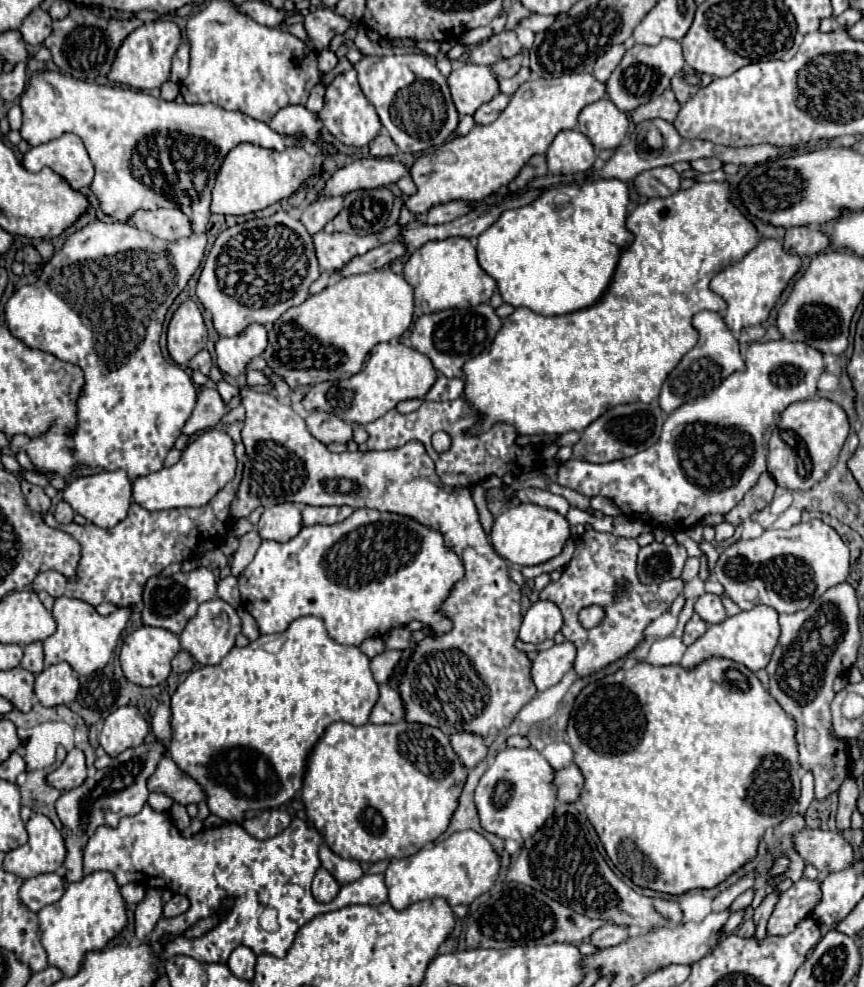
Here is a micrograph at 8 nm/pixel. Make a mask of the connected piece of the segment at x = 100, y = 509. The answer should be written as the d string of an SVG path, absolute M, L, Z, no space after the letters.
M102 471L88 477L78 477L66 487L64 501L68 501L76 513L86 517L94 525L108 529L126 519L132 503L132 481L128 479L126 471Z

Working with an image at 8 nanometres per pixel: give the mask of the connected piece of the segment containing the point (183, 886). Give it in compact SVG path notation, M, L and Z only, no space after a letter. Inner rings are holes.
M148 803L144 805L144 809L132 817L122 817L118 827L98 827L98 831L88 839L86 847L82 849L82 857L86 863L86 875L94 873L94 871L110 871L114 873L118 885L126 885L126 883L140 883L142 887L150 889L168 889L172 893L180 893L186 895L190 899L190 909L176 917L176 919L160 919L156 929L148 935L150 943L160 943L162 951L160 951L160 961L166 961L174 955L188 955L192 959L204 961L204 963L226 963L230 953L244 945L250 947L256 955L274 955L274 957L284 957L288 953L288 949L294 943L294 935L298 933L298 929L302 925L306 925L312 917L320 915L320 913L328 913L328 911L336 911L348 905L382 905L386 903L388 891L384 885L384 877L382 875L364 875L354 883L342 885L340 893L336 895L336 899L332 903L318 903L310 891L312 885L312 877L316 873L316 869L320 867L320 859L318 859L318 845L322 843L322 837L316 829L306 827L306 823L298 817L292 819L290 827L284 829L280 835L270 837L270 839L256 839L254 835L250 835L240 823L222 823L216 827L206 827L200 833L192 835L192 837L182 837L182 833L178 831L170 811L154 811ZM226 899L232 899L232 907L222 909L222 903ZM272 907L278 911L278 923L280 929L278 931L266 931L260 927L258 917L260 913ZM220 915L218 923L206 931L202 937L188 937L186 931L198 923L200 919L208 919Z

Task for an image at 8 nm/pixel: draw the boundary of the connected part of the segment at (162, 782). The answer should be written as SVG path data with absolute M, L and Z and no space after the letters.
M168 755L158 763L154 775L150 777L150 791L164 791L182 805L206 801L206 793L198 787L198 781L180 771Z

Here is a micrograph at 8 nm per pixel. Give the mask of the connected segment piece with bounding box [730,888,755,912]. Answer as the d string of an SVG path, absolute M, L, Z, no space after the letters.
M748 889L744 893L742 893L730 906L730 911L731 912L736 912L742 909L747 908L748 906L751 905L752 900L755 895L755 890L754 889Z

